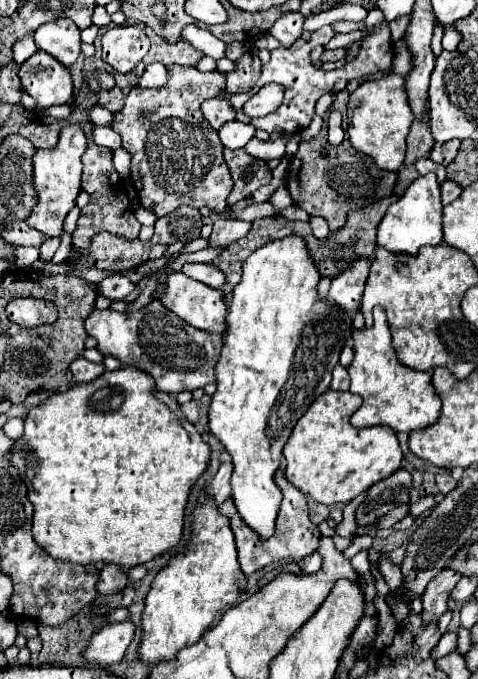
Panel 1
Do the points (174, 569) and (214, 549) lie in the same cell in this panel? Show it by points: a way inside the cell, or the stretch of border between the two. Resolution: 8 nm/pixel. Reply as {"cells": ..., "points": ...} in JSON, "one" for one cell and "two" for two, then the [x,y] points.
{"cells":"one","points":[[209,557]]}

